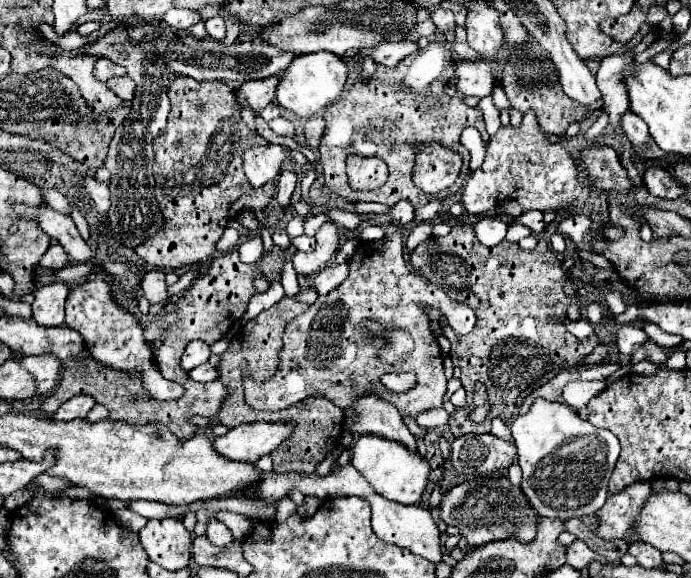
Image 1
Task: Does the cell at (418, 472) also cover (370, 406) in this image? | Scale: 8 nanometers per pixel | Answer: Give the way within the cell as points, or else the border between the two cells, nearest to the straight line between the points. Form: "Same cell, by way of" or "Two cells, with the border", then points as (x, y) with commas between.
Two cells, with the border (360, 436), (377, 435), (378, 437), (384, 437), (384, 439), (388, 438), (390, 441), (400, 442), (412, 451), (417, 450)

